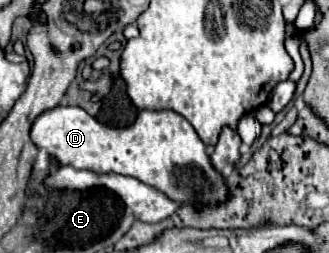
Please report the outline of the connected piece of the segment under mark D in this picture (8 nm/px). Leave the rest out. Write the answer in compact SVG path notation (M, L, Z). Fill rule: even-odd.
M58 105L36 117L30 139L62 165L90 169L94 173L130 175L180 203L222 203L228 195L224 179L212 167L194 127L174 111L140 111L132 127L114 129L98 123L80 107Z

